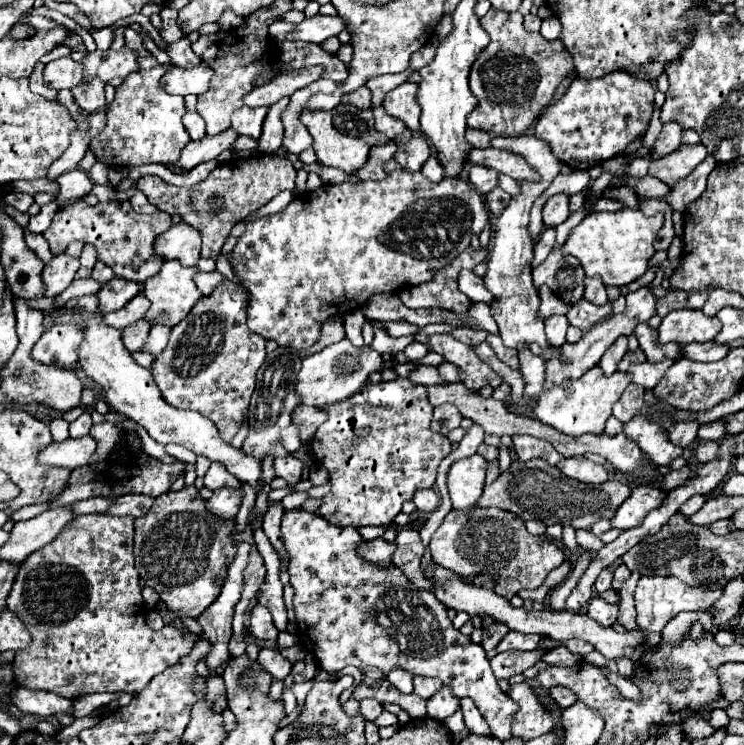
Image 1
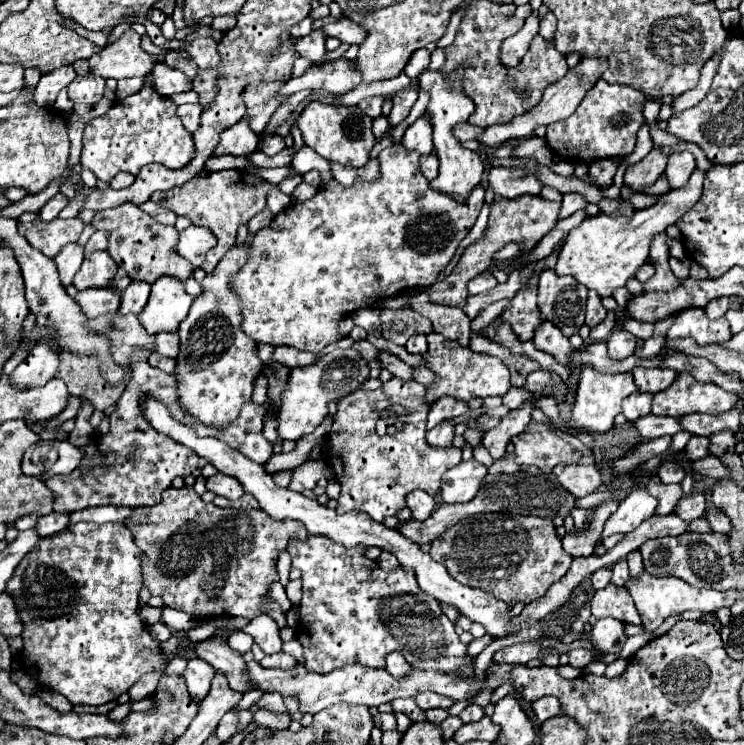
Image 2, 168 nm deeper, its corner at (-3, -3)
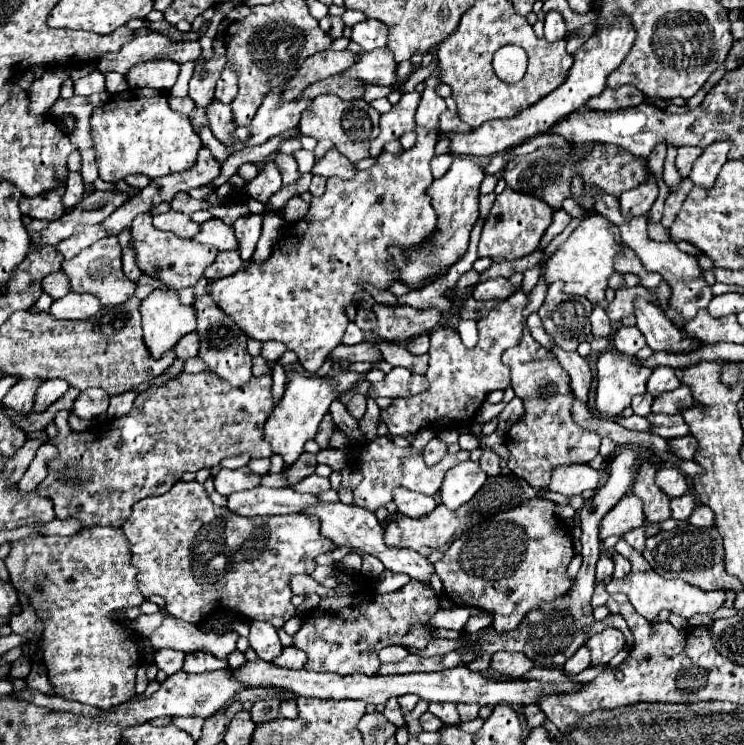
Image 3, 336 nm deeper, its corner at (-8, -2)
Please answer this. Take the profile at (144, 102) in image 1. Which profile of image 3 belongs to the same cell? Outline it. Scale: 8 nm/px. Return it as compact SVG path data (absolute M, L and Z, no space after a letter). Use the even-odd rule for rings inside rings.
M127 89L115 95L111 101L107 101L103 107L93 109L91 137L95 143L93 147L95 147L99 177L109 183L123 179L129 173L141 173L141 175L147 175L149 179L155 179L155 177L187 171L195 165L197 153L203 147L199 135L193 131L189 117L181 113L173 113L169 107L167 95L157 89Z

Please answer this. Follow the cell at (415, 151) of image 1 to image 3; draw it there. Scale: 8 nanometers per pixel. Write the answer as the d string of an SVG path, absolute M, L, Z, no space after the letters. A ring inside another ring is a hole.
M437 69L433 71L433 75L429 79L425 79L425 91L421 93L421 103L417 107L417 115L415 121L421 127L427 127L429 131L439 131L439 117L441 113L447 109L445 99L439 97L435 93L435 87L439 85L439 77L437 77Z

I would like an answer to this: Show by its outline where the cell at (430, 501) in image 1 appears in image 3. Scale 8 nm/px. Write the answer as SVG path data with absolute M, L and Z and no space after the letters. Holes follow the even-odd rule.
M395 489L393 501L395 501L399 513L403 513L407 517L425 517L429 511L433 511L437 507L433 497L415 493L415 491L407 491L407 489Z

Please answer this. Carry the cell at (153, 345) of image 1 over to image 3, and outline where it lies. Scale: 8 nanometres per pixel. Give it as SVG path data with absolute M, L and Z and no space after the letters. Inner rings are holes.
M187 333L175 345L175 353L183 361L189 359L189 357L195 357L197 355L197 349L199 349L199 345L197 345L197 333Z

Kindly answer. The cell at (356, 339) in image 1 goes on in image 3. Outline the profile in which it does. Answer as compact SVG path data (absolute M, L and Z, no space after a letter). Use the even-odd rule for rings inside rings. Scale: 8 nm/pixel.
M351 323L349 325L349 329L347 329L347 333L345 333L345 345L355 345L355 343L361 343L365 339L365 333L355 325L355 323Z

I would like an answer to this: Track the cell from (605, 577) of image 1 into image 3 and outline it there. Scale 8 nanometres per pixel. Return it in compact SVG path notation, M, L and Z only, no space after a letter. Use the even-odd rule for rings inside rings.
M603 553L597 561L597 581L605 581L611 575L613 575L613 559L607 553Z

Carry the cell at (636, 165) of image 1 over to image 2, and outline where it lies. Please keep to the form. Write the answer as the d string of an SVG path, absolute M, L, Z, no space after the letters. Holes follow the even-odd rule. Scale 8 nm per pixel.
M566 194L564 200L562 200L562 208L560 208L558 220L568 218L570 214L574 214L576 210L582 210L584 206L586 206L586 200L580 194Z

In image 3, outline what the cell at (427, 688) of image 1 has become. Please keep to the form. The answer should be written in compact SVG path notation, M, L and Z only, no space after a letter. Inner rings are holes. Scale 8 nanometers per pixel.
M429 703L429 711L437 717L441 717L443 723L459 725L459 713L455 703Z

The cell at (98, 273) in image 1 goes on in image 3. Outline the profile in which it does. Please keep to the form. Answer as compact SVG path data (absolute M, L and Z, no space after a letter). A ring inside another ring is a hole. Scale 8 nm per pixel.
M105 237L93 243L89 249L81 251L77 257L63 261L61 271L71 279L71 291L93 293L101 299L101 305L119 305L125 303L135 293L135 283L129 281L121 271L121 245L117 237Z

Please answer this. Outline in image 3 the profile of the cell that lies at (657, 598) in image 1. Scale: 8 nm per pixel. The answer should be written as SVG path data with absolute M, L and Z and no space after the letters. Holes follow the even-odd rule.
M623 537L615 545L615 551L621 553L623 557L627 557L633 567L631 567L631 573L627 577L609 581L607 593L625 593L629 597L629 601L633 603L633 607L639 609L639 613L643 617L657 617L661 609L669 609L671 613L681 615L681 617L691 617L693 613L715 613L725 603L725 591L703 591L703 589L697 589L697 587L693 587L681 579L671 579L671 581L663 579L653 569L649 569L649 563L643 559L643 555L633 551L625 543Z

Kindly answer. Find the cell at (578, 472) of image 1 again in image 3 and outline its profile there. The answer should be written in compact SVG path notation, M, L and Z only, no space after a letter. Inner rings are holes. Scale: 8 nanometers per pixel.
M587 463L583 465L561 465L553 471L549 489L563 493L567 497L581 495L587 489L597 489L599 471L591 469Z

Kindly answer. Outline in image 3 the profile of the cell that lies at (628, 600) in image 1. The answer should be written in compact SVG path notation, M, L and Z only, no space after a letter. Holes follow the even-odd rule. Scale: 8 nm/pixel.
M643 527L633 529L629 535L625 535L625 541L627 541L635 551L643 551L643 549L645 549L645 533L643 533Z

